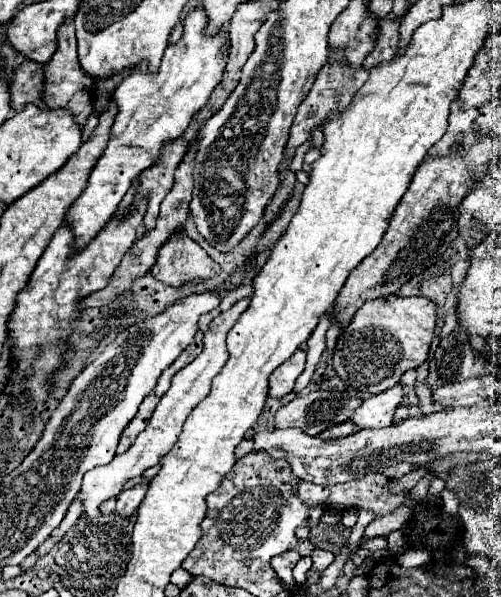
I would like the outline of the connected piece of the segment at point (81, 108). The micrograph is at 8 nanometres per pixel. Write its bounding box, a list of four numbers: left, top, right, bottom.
[46,20,94,128]

